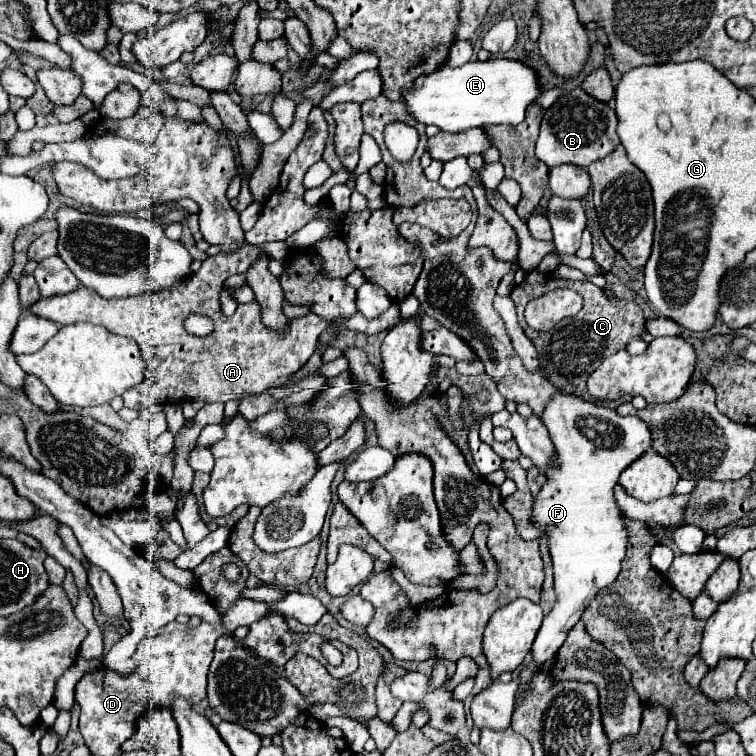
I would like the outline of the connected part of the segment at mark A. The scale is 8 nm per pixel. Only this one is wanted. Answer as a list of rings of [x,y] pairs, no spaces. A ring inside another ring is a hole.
[[[242,246],[236,252],[220,252],[202,262],[202,268],[188,276],[186,282],[176,284],[168,292],[152,292],[118,300],[104,300],[90,288],[80,286],[76,292],[64,296],[52,296],[38,300],[30,312],[44,316],[60,326],[74,322],[92,322],[116,332],[120,336],[134,338],[140,346],[146,362],[146,380],[130,388],[124,398],[128,408],[140,410],[150,404],[176,404],[190,398],[202,398],[202,402],[220,402],[242,398],[248,394],[260,394],[268,390],[278,378],[296,374],[312,356],[320,332],[328,326],[320,316],[308,312],[302,318],[290,318],[286,332],[276,332],[264,326],[262,310],[258,302],[238,304],[234,316],[226,318],[220,312],[218,292],[232,274],[246,274],[250,264],[264,254],[256,246]],[[190,314],[208,316],[214,322],[214,330],[208,336],[194,336],[184,330],[184,320]]]

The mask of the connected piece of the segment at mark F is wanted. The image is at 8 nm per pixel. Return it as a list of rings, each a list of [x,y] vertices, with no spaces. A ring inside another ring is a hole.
[[[558,392],[550,404],[546,404],[542,422],[550,432],[550,440],[556,446],[556,466],[548,470],[548,482],[540,488],[534,500],[532,520],[548,536],[550,554],[554,562],[554,590],[558,594],[558,604],[546,614],[538,636],[532,644],[532,660],[520,670],[520,696],[530,692],[530,682],[536,676],[540,664],[554,658],[560,650],[568,628],[572,628],[584,608],[592,598],[606,586],[610,586],[624,560],[628,532],[622,522],[622,512],[612,500],[612,488],[618,482],[620,472],[638,460],[644,452],[652,450],[652,434],[644,420],[636,416],[618,416],[616,410],[596,406],[574,394]],[[588,418],[604,420],[612,424],[618,432],[618,444],[614,448],[596,448],[590,438],[582,432]],[[618,512],[618,524],[614,524],[614,514]]]

